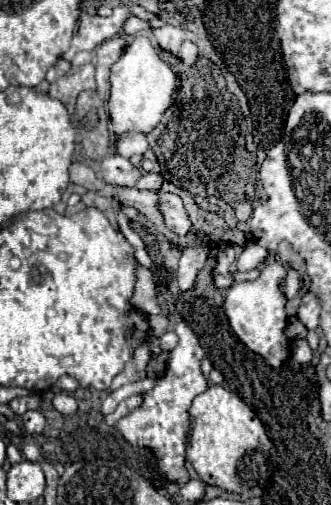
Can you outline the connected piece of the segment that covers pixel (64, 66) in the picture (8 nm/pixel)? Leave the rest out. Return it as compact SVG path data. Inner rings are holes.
M60 58L60 60L58 60L58 62L56 62L56 64L54 64L54 66L48 70L46 80L48 80L48 82L54 82L56 78L64 76L64 74L70 70L70 66L72 66L72 64L70 64L66 58Z

